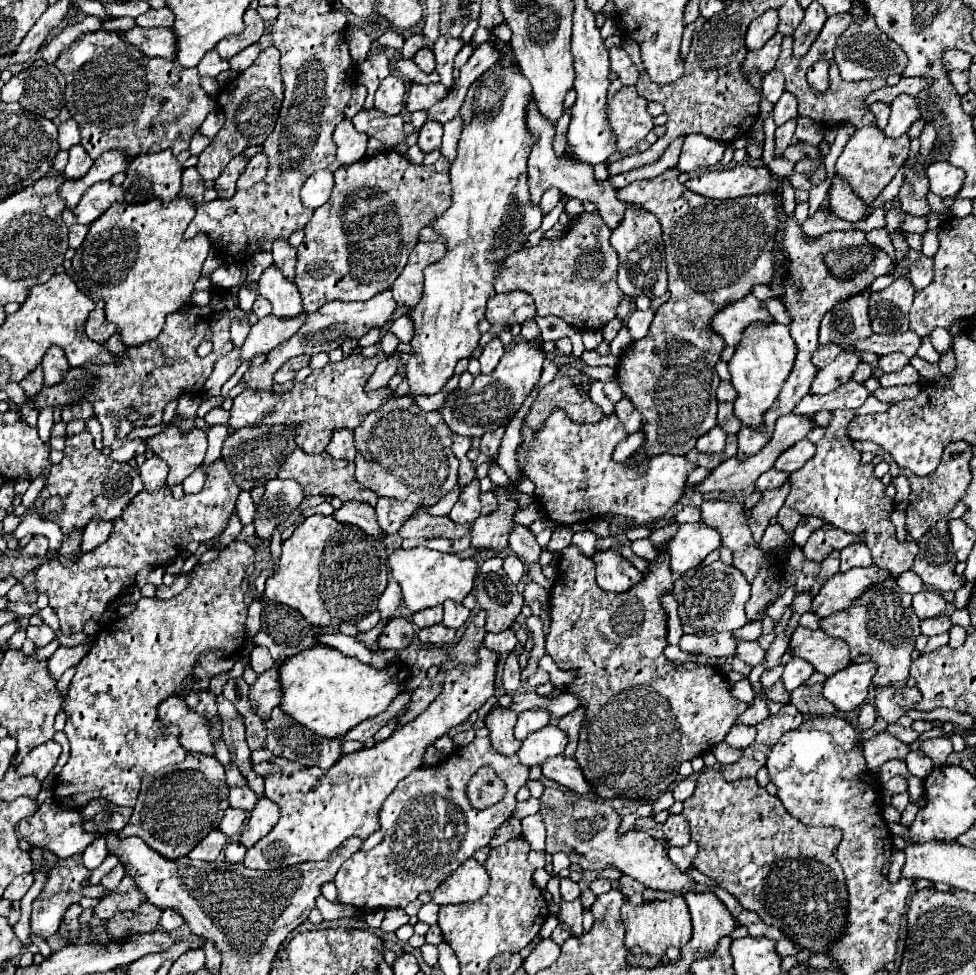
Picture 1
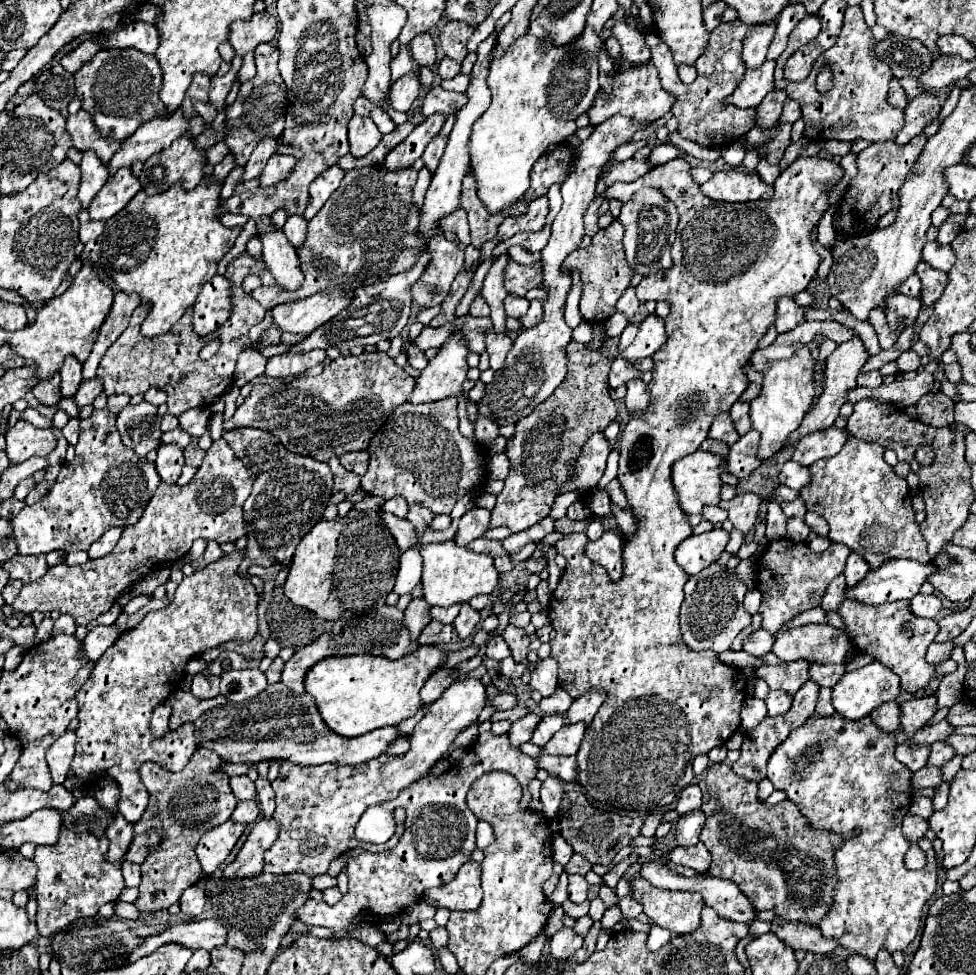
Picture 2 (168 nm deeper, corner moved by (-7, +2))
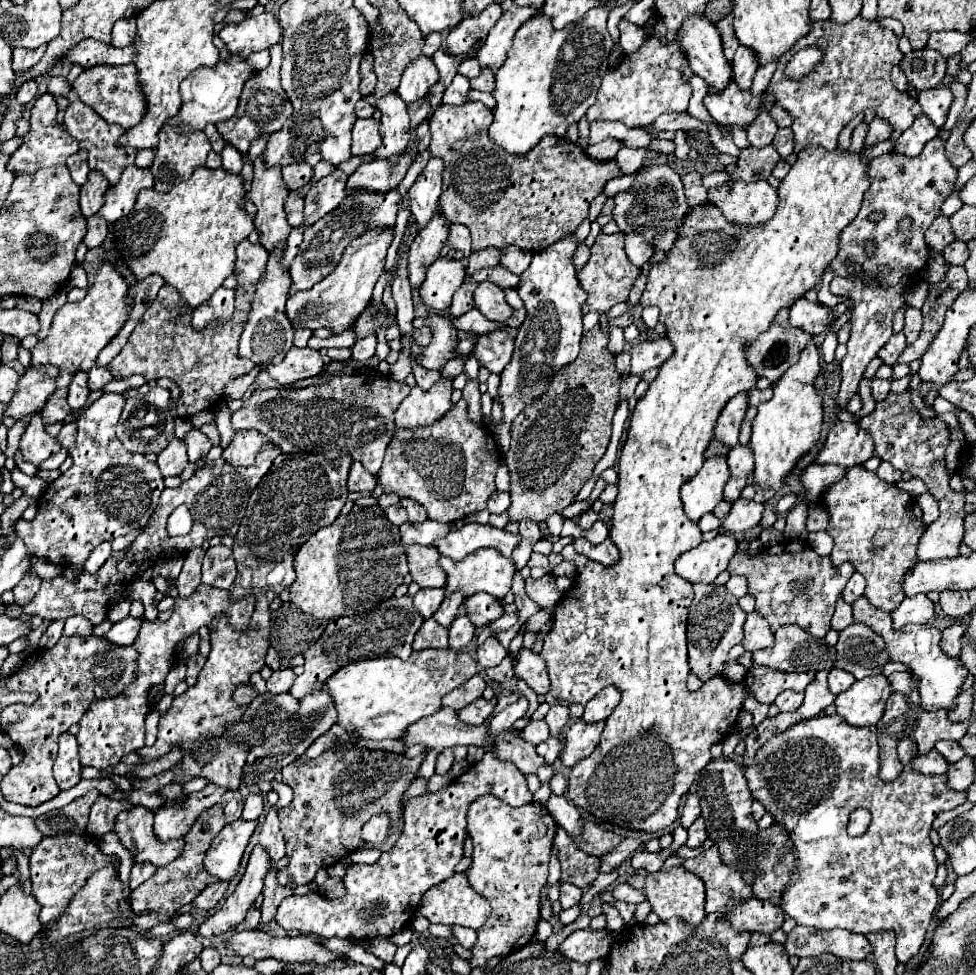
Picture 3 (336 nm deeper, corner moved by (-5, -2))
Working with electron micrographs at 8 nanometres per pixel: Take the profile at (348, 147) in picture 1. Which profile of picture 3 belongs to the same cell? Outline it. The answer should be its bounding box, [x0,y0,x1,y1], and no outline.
[353,118,381,156]

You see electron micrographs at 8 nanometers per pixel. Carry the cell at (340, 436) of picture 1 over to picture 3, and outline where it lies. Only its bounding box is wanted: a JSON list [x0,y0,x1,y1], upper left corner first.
[347,462,377,492]

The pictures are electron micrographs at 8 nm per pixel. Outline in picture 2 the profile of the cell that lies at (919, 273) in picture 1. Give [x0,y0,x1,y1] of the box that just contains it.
[923,242,957,272]

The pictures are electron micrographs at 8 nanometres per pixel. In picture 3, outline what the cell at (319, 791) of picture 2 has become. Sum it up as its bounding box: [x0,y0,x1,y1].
[277,748,425,888]

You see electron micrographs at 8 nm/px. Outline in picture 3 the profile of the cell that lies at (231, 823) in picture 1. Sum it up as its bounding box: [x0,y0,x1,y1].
[241,794,263,820]

